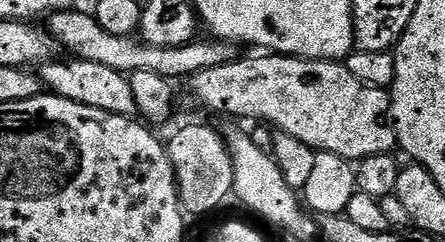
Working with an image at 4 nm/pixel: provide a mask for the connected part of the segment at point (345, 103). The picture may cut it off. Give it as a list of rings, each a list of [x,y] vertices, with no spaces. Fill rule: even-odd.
[[[254,54],[258,56],[243,55],[237,60],[228,62],[224,66],[212,66],[208,70],[200,70],[194,76],[189,77],[190,92],[210,112],[223,112],[226,116],[247,116],[251,122],[265,122],[270,128],[287,132],[292,138],[300,138],[304,146],[314,149],[315,152],[331,152],[340,158],[357,162],[372,154],[393,153],[398,144],[398,134],[394,130],[394,121],[390,114],[390,94],[387,89],[373,88],[362,84],[360,78],[352,78],[352,74],[346,69],[345,63],[336,60],[301,60],[298,56],[283,56],[281,54]]]

